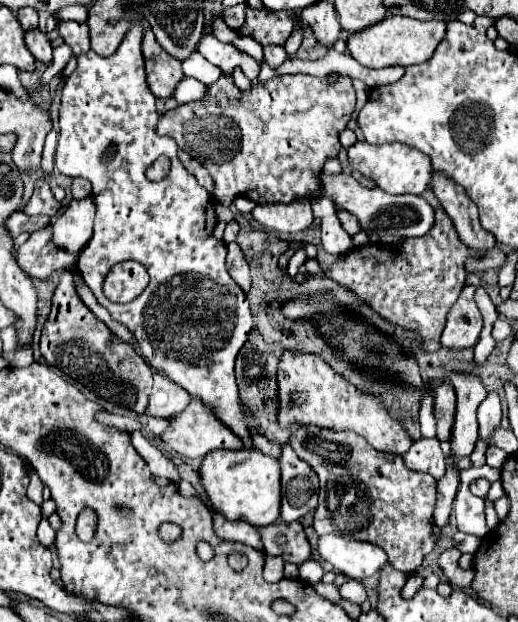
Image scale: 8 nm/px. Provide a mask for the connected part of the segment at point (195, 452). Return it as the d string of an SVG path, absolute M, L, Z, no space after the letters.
M193 398L191 406L187 406L187 410L183 410L183 412L167 418L167 420L169 420L169 426L163 430L161 440L171 450L175 450L181 456L187 456L187 458L203 458L207 452L217 450L217 448L237 450L237 448L243 446L241 438L237 438L237 434L233 434L231 430L227 430L227 426L199 398Z

